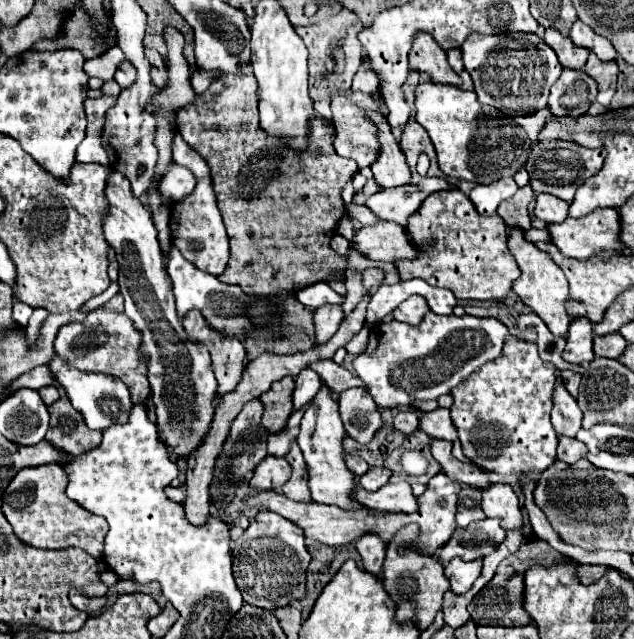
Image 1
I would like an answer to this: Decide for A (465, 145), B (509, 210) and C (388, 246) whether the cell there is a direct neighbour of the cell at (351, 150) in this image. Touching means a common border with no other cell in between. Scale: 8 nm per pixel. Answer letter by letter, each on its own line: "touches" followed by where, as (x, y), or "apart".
A: apart
B: apart
C: apart

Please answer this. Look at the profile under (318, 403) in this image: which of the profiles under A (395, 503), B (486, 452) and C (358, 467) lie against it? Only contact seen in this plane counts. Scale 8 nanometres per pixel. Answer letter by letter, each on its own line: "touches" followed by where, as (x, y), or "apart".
A: touches (354, 499)
B: apart
C: touches (348, 468)

